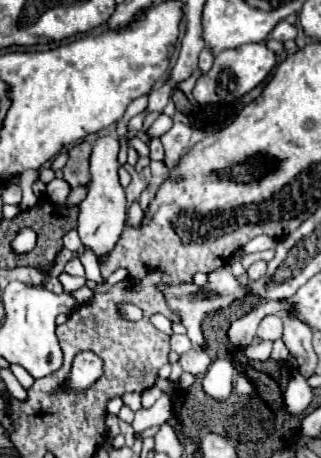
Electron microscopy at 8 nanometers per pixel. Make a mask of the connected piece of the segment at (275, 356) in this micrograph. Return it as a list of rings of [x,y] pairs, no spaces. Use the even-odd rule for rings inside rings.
[[[281,338],[274,341],[273,350],[270,355],[273,360],[285,362],[289,355],[290,353]]]

